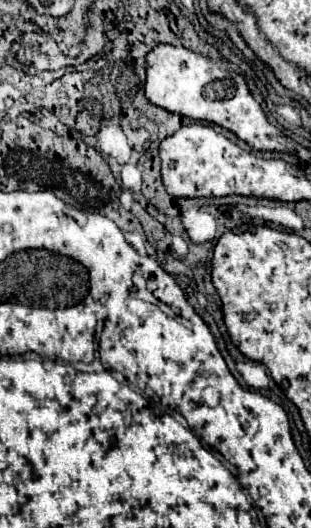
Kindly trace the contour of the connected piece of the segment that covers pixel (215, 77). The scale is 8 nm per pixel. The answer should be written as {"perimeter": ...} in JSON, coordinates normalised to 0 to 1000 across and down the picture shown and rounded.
{"perimeter":[[[511,83],[473,102],[473,155],[466,182],[479,193],[569,212],[621,227],[685,231],[711,242],[730,242],[794,269],[814,284],[904,284],[936,288],[936,261],[897,250],[852,220],[839,197],[814,186],[781,144],[749,133],[711,133],[698,121],[640,98],[621,98],[595,87]]]}

